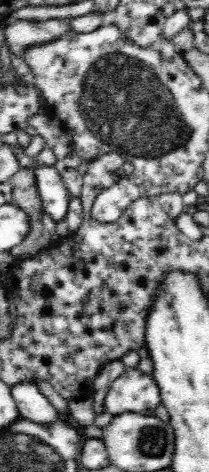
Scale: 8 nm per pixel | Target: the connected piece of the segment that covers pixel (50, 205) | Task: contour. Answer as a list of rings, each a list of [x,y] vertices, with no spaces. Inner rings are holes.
[[[41,165],[31,167],[34,173],[37,191],[42,201],[42,207],[55,222],[65,219],[65,211],[69,205],[70,193],[65,187],[61,171],[54,166]]]

